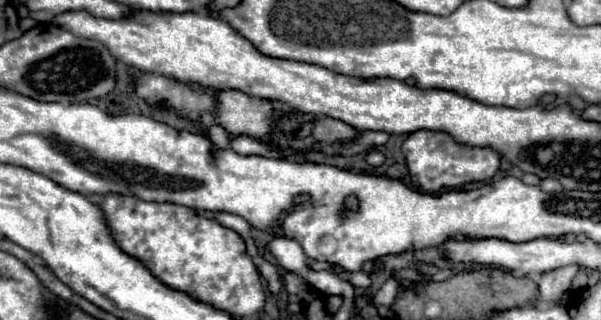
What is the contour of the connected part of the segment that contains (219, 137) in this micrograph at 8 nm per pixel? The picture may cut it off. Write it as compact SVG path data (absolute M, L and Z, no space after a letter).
M212 126L210 132L208 132L208 138L212 142L212 150L222 150L222 148L230 146L230 136L220 126Z

